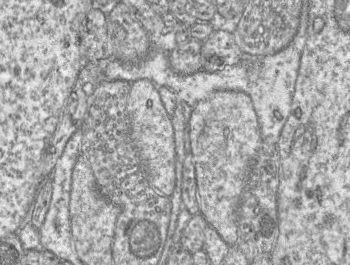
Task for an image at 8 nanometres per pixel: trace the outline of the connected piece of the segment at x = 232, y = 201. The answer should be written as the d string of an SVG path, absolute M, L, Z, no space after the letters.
M222 90L200 101L190 119L199 213L229 246L238 239L238 207L250 167L262 146L257 115L250 96L239 90Z

